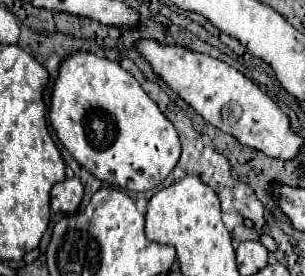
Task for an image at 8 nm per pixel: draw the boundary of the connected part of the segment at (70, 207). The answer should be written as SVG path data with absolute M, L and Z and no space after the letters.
M77 177L65 179L63 183L57 183L51 189L51 209L55 213L63 215L73 215L83 199L83 185Z

